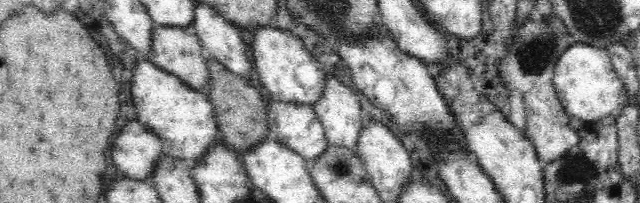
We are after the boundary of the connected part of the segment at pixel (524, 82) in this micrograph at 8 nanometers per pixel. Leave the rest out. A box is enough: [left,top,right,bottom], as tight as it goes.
[499,16,581,171]

